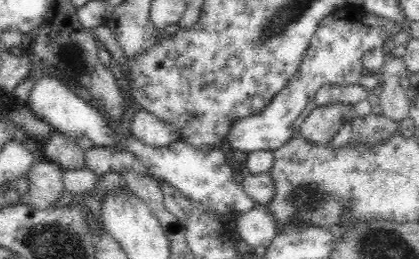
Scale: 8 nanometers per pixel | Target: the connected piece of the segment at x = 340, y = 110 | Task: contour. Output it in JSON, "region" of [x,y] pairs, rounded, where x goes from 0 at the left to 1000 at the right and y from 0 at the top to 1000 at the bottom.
{"region":[[[816,394],[742,409],[723,444],[718,525],[754,564],[773,564],[816,494],[821,463],[835,483],[835,467],[852,448],[845,425],[842,402]]]}

